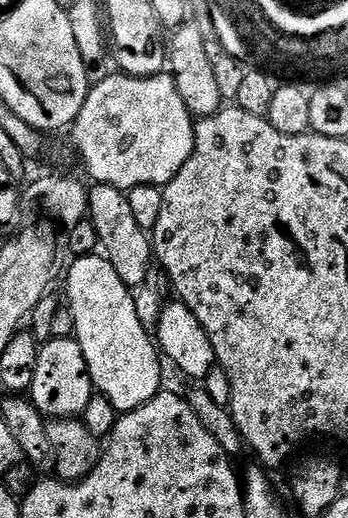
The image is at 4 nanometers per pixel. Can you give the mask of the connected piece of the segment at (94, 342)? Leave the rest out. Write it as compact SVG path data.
M100 254L82 255L72 261L64 276L65 291L69 294L69 311L73 314L72 334L82 347L90 381L119 413L139 409L162 390L163 359L150 332L148 335L141 324L134 292Z

